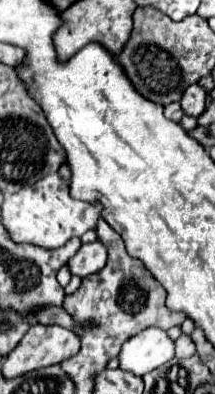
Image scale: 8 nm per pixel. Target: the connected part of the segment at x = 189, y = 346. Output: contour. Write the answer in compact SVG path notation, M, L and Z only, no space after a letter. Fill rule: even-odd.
M182 334L182 336L176 340L176 356L178 356L178 358L190 358L194 352L196 352L194 340L192 340L188 334Z

